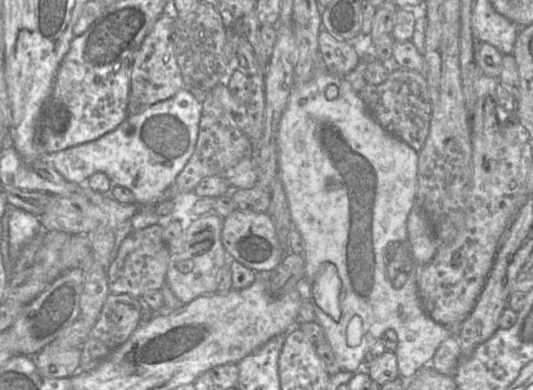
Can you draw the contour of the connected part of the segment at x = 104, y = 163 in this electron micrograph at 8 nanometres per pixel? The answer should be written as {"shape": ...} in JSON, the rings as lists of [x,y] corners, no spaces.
{"shape":[[[183,88],[167,100],[128,115],[116,129],[94,141],[47,155],[54,169],[70,182],[86,184],[93,173],[102,172],[114,186],[126,187],[133,193],[137,211],[115,230],[110,263],[117,256],[123,240],[134,232],[133,228],[144,229],[163,222],[155,212],[155,204],[160,195],[174,184],[192,156],[198,138],[201,112],[202,102],[188,88]]]}

